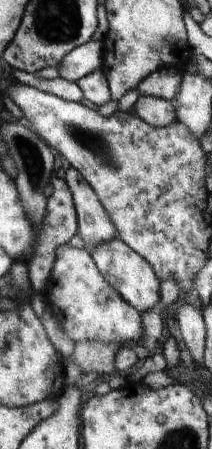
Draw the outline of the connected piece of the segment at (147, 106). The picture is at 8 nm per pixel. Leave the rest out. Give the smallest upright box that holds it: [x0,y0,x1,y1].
[135,95,177,127]

